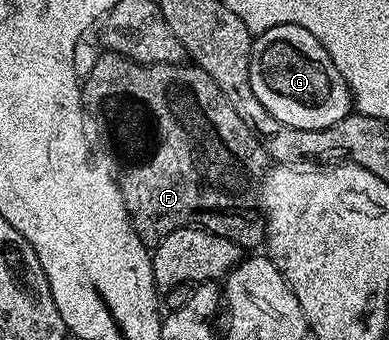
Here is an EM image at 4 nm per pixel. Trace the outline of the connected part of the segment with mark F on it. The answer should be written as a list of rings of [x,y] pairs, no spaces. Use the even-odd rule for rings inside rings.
[[[104,51],[97,56],[94,71],[90,71],[90,75],[83,82],[82,93],[86,98],[86,109],[91,120],[93,117],[104,128],[105,135],[116,144],[116,153],[120,156],[120,173],[118,172],[120,194],[124,200],[128,218],[132,220],[132,226],[145,245],[154,247],[159,241],[166,239],[166,235],[170,235],[174,231],[199,225],[208,228],[214,235],[222,235],[226,239],[230,239],[244,251],[256,251],[259,250],[256,249],[259,245],[261,248],[265,244],[266,221],[258,206],[260,205],[260,187],[265,173],[270,168],[270,158],[260,140],[254,135],[254,131],[250,131],[246,127],[246,123],[242,123],[240,116],[234,112],[234,107],[230,107],[230,103],[226,103],[226,95],[222,95],[222,91],[218,91],[218,83],[214,83],[214,79],[210,79],[210,75],[206,75],[206,71],[202,71],[194,63],[143,65],[137,61],[131,61],[120,53]]]

